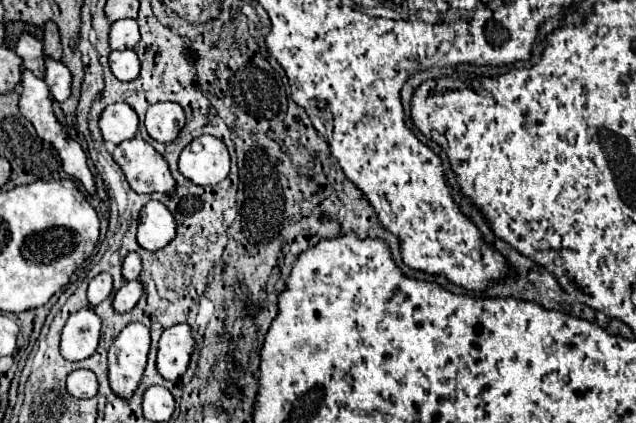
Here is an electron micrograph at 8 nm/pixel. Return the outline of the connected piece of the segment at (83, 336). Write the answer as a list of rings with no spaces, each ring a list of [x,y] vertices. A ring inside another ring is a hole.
[[[91,307],[73,313],[61,333],[61,355],[67,361],[83,361],[91,357],[99,345],[101,321]]]

